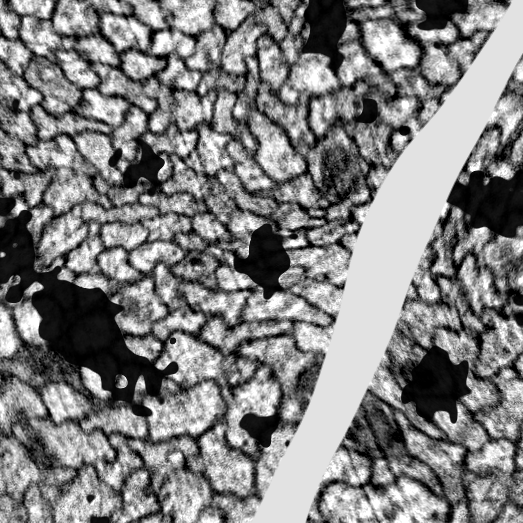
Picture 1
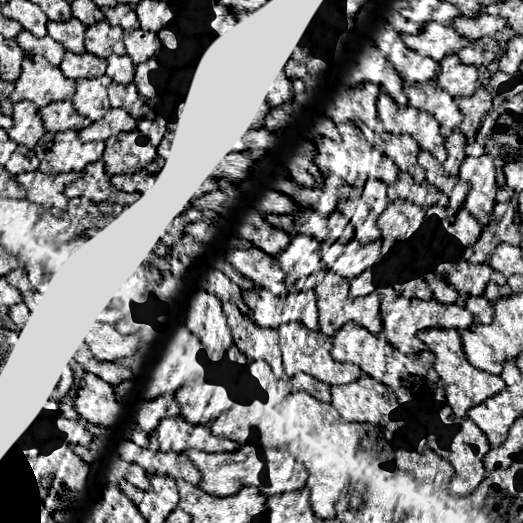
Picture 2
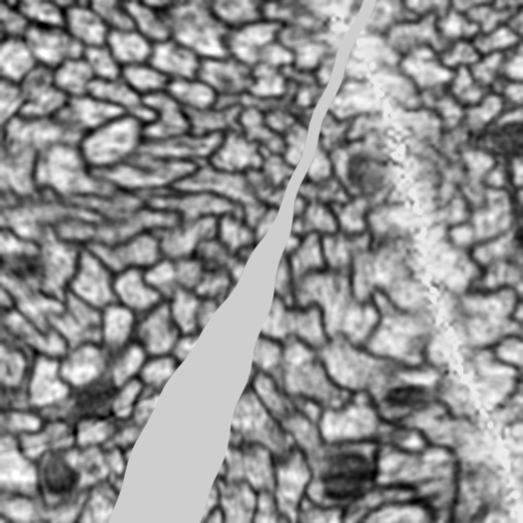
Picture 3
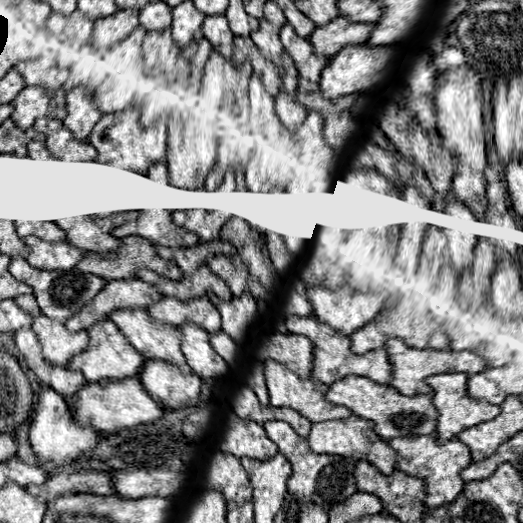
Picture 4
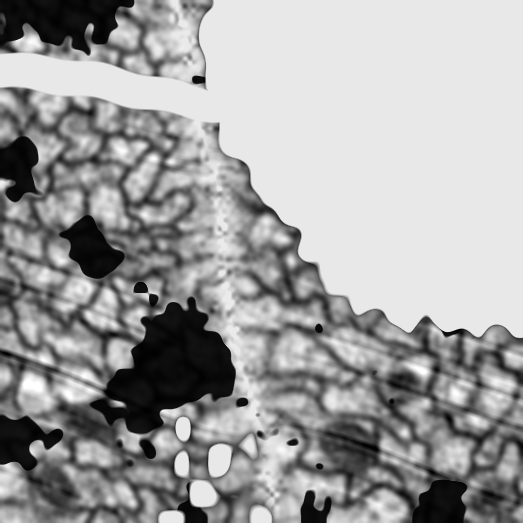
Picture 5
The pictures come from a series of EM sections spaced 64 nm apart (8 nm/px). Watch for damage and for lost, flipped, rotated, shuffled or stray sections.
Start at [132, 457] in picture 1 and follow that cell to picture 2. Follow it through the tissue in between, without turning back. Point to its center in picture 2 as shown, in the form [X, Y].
[151, 506]

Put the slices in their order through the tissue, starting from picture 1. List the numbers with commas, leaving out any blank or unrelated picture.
1, 5, 3, 2, 4

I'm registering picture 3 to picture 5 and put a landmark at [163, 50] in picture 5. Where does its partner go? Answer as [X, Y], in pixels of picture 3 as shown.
[126, 50]

